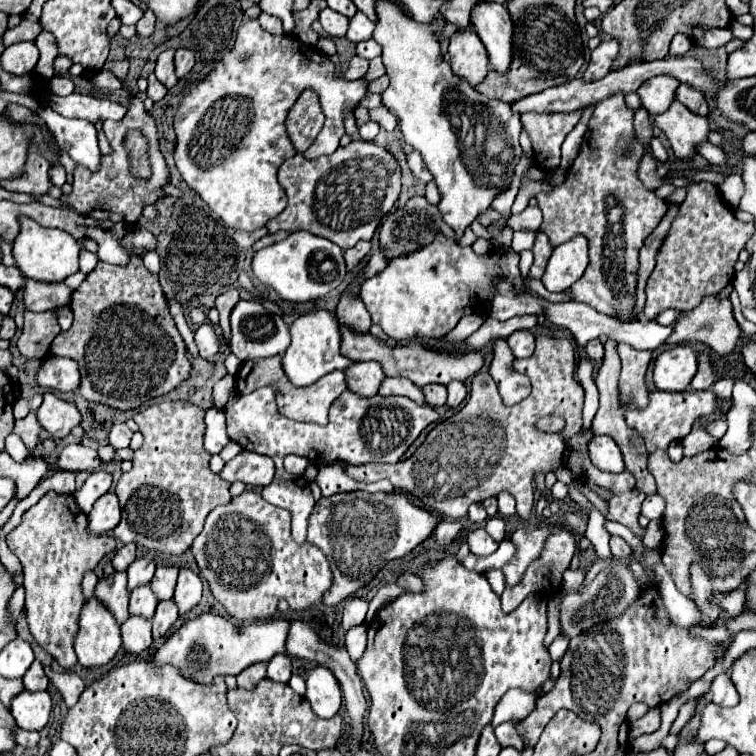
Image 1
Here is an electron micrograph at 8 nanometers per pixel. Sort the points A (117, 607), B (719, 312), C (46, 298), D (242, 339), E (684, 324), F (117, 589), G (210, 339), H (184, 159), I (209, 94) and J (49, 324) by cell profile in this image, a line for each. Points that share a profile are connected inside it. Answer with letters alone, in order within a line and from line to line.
A F
B E
C
D
G
H I
J

